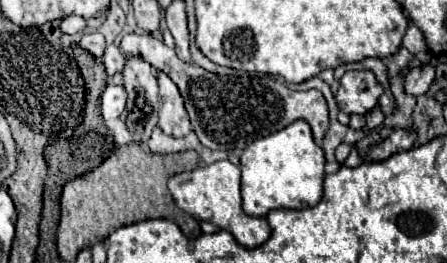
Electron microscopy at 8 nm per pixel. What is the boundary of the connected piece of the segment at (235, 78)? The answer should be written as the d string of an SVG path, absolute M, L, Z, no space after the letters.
M129 33L121 41L121 49L125 55L141 55L155 69L171 77L171 81L179 87L181 97L185 99L185 109L191 119L195 135L209 149L223 149L229 153L243 151L251 141L277 133L297 119L305 119L311 125L317 145L321 145L323 135L329 129L327 103L323 93L317 89L291 91L289 87L267 75L253 75L253 73L219 77L205 71L199 65L181 61L175 55L175 49L167 47L163 41L155 39L153 35Z

